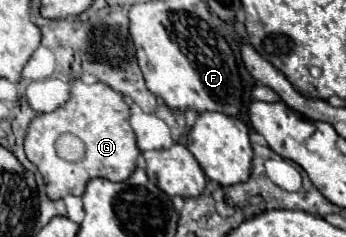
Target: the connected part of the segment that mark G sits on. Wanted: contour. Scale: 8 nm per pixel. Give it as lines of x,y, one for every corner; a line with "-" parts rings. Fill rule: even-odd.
76,79
72,81
72,93
70,99
66,101
66,105
62,105
60,109
52,111
52,113
44,113
44,115
36,115
28,127
26,139
24,139
24,151
26,157
36,165
36,169
42,173
44,183
46,183
46,195
56,201
62,199
66,195
82,195
84,187
90,179
94,177
104,177
110,181
126,181
132,171
136,169
136,159
138,159
138,147
136,147
136,137
132,127
128,127
128,119
130,119
130,111
128,105
124,103
122,95
118,91
114,91
112,87
104,85
104,83
94,83
94,85
86,85
84,81
-
62,133
72,133
76,137
80,137
86,145
86,155
76,155
70,161
58,157
56,153
56,139

